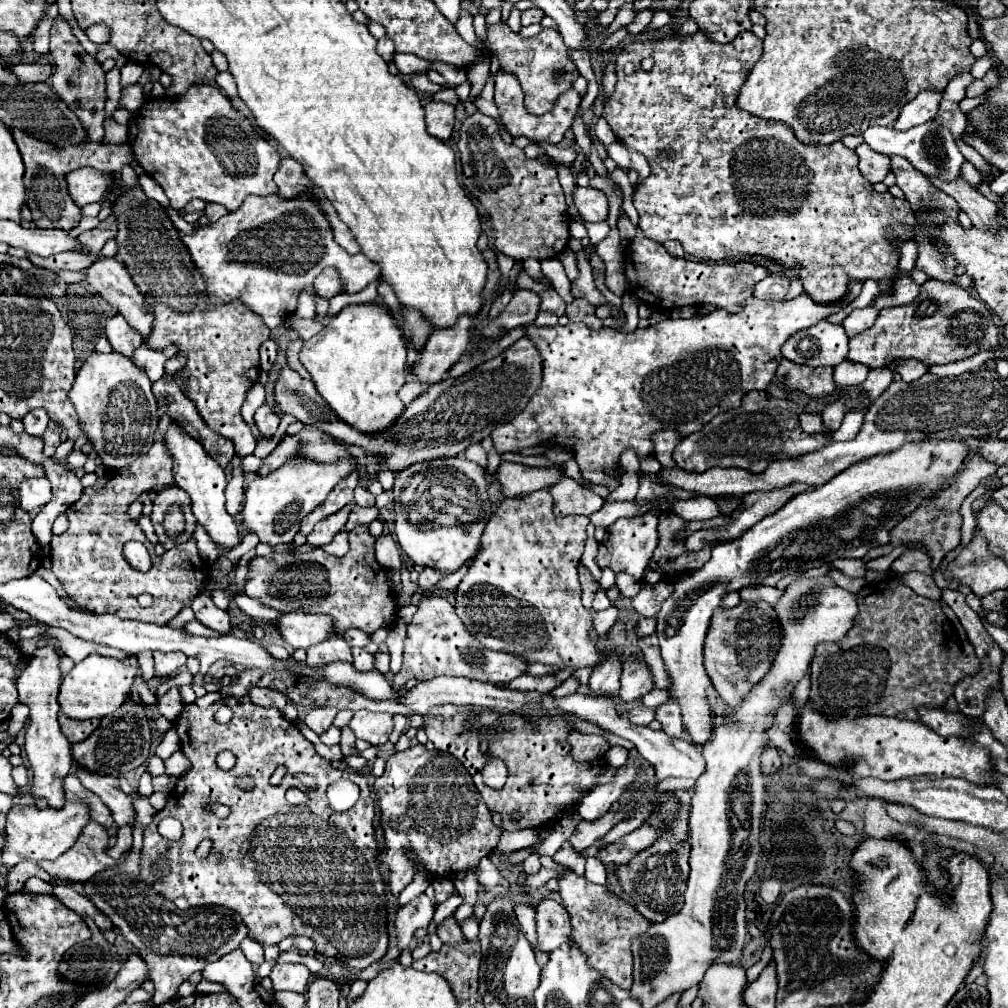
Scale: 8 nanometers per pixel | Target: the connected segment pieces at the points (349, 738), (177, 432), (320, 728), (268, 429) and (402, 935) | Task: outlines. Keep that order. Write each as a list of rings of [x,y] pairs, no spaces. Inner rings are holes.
[[[346,726],[346,728],[342,728],[342,738],[340,738],[340,748],[342,748],[342,754],[344,756],[348,756],[348,754],[354,754],[354,740],[356,740],[356,736],[352,734],[352,730]]]
[[[172,422],[166,428],[162,442],[164,442],[164,448],[168,450],[168,454],[174,460],[174,468],[172,468],[174,482],[178,486],[182,486],[190,494],[190,498],[192,498],[192,512],[194,512],[198,524],[204,526],[204,530],[208,532],[212,542],[216,542],[218,546],[228,548],[228,550],[238,546],[242,542],[238,526],[236,526],[234,518],[224,508],[224,500],[226,500],[224,498],[224,490],[226,490],[226,484],[228,484],[224,468],[216,460],[212,460],[206,454],[206,450],[202,448],[202,444],[194,436],[186,434],[176,422]]]
[[[312,708],[306,714],[304,722],[310,730],[314,730],[316,734],[322,734],[324,730],[328,730],[332,726],[332,720],[336,714],[338,714],[338,710],[334,710],[334,708]]]
[[[264,404],[264,406],[256,412],[254,420],[256,420],[256,426],[258,426],[258,430],[260,430],[260,434],[262,434],[264,438],[272,438],[272,436],[276,434],[276,430],[278,430],[278,424],[280,424],[280,416],[278,416],[276,410],[270,408],[268,404]]]
[[[426,894],[418,896],[416,900],[410,900],[398,910],[396,918],[396,934],[398,934],[398,946],[406,948],[410,944],[410,928],[426,928],[428,922],[434,916],[434,904]]]

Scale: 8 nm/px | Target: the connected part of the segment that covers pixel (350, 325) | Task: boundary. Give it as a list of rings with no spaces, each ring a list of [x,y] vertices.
[[[350,304],[340,314],[336,314],[320,334],[304,342],[300,350],[300,362],[310,372],[318,394],[342,422],[362,434],[380,434],[388,430],[406,408],[398,398],[398,390],[406,384],[406,352],[408,350],[402,332],[388,310],[384,310],[384,304]]]

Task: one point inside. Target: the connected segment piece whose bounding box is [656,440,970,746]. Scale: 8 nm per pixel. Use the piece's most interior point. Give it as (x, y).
(854, 512)

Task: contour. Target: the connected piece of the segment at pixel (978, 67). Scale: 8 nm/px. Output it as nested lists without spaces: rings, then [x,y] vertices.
[[[990,56],[978,58],[978,60],[974,62],[974,66],[972,66],[972,76],[974,76],[974,78],[984,78],[986,70],[988,70],[992,64],[994,64],[994,60],[992,60]]]

